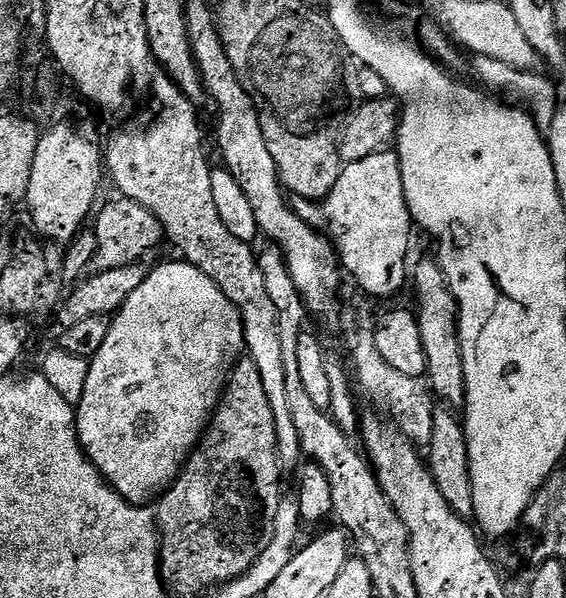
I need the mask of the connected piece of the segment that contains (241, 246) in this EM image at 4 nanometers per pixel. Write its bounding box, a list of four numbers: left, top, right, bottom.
[106,72,302,463]

